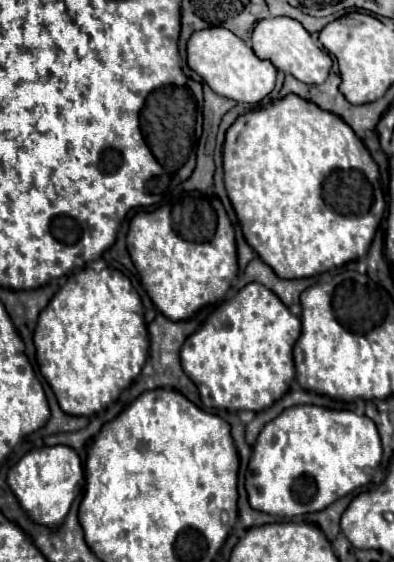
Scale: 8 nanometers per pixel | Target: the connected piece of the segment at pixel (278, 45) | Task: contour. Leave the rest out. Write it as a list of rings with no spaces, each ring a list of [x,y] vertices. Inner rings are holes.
[[[268,17],[256,23],[252,35],[252,49],[260,59],[268,59],[276,69],[292,73],[302,83],[324,83],[331,71],[332,58],[326,49],[320,49],[304,25],[290,17]]]

